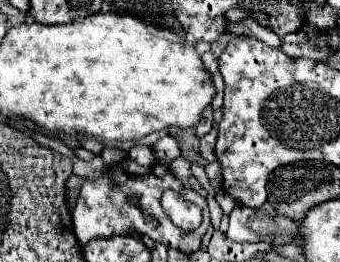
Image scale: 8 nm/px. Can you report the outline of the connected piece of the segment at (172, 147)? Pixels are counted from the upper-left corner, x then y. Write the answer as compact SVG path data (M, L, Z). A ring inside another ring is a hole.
M170 135L159 139L151 149L154 152L155 160L163 165L168 165L181 156L181 150L176 139Z

